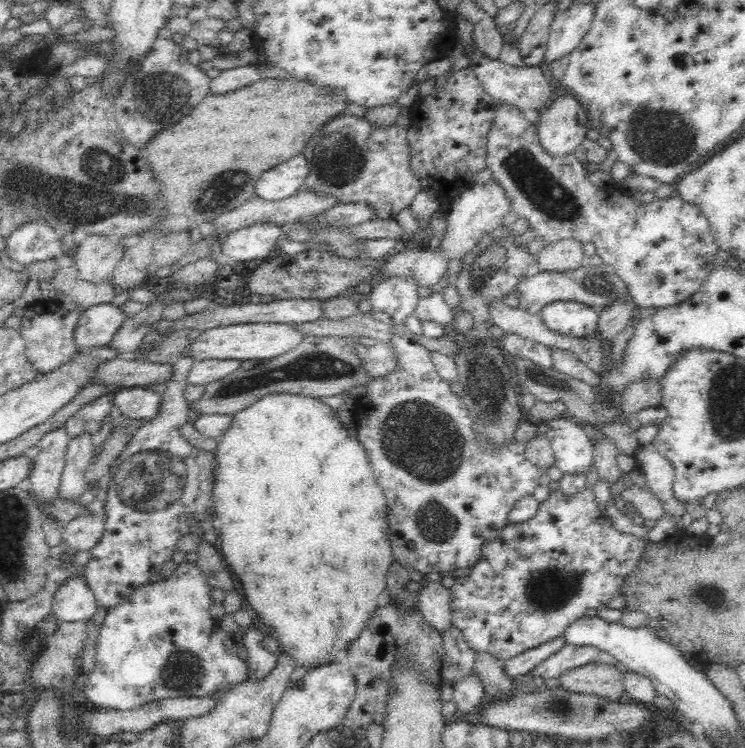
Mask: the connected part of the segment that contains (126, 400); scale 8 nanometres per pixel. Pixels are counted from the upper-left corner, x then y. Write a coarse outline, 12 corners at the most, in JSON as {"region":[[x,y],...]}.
{"region":[[142,386],[112,394],[129,419],[150,420],[160,394]]}

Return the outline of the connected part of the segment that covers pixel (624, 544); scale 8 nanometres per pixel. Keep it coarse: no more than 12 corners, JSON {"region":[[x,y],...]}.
{"region":[[588,485],[508,523],[452,623],[510,660],[620,595],[648,542]]}

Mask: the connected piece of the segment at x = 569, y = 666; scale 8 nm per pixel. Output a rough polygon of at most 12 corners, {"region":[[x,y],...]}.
{"region":[[565,644],[529,670],[530,676],[558,678],[586,664],[616,666],[614,656],[594,646]]}

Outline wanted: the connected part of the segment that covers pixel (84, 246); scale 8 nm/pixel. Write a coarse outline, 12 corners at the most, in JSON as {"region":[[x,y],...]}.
{"region":[[92,234],[70,256],[79,277],[111,278],[122,239]]}

